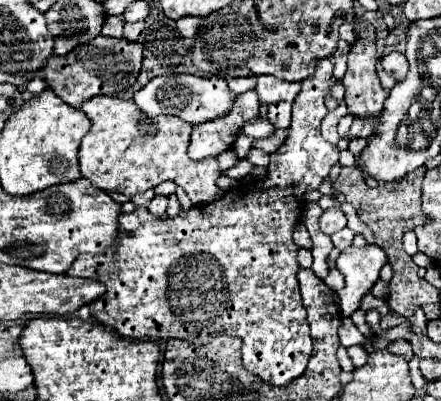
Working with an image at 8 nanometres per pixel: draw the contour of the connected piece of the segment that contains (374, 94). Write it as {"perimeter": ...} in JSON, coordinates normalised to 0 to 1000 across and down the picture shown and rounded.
{"perimeter":[[[812,40],[803,50],[803,80],[807,80],[807,105],[798,110],[794,120],[794,135],[789,135],[789,175],[776,195],[776,209],[785,219],[785,239],[780,239],[780,254],[789,264],[789,279],[798,289],[821,289],[821,294],[857,294],[857,284],[866,279],[866,264],[871,264],[871,249],[875,249],[875,229],[871,219],[862,214],[862,200],[857,200],[857,185],[853,185],[853,75],[821,60],[825,50]]]}

